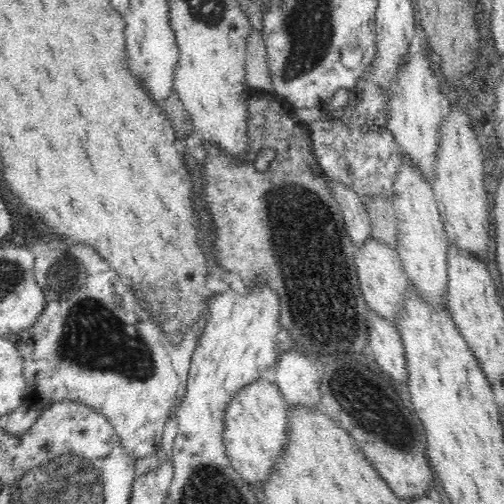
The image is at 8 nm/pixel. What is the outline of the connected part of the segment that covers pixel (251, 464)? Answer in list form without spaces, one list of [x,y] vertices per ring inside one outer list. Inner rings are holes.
[[[271,378],[246,385],[226,406],[223,443],[234,470],[253,487],[265,483],[288,442],[288,404]]]

